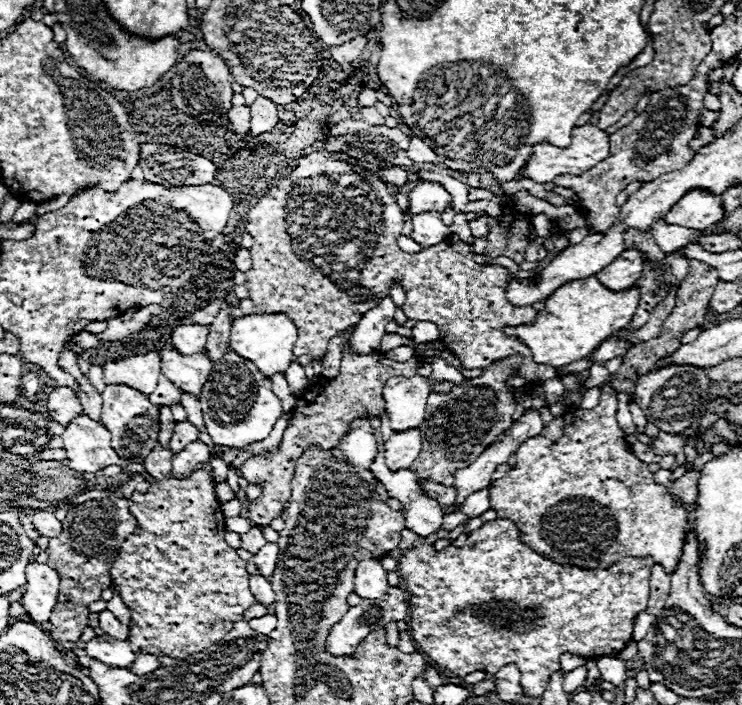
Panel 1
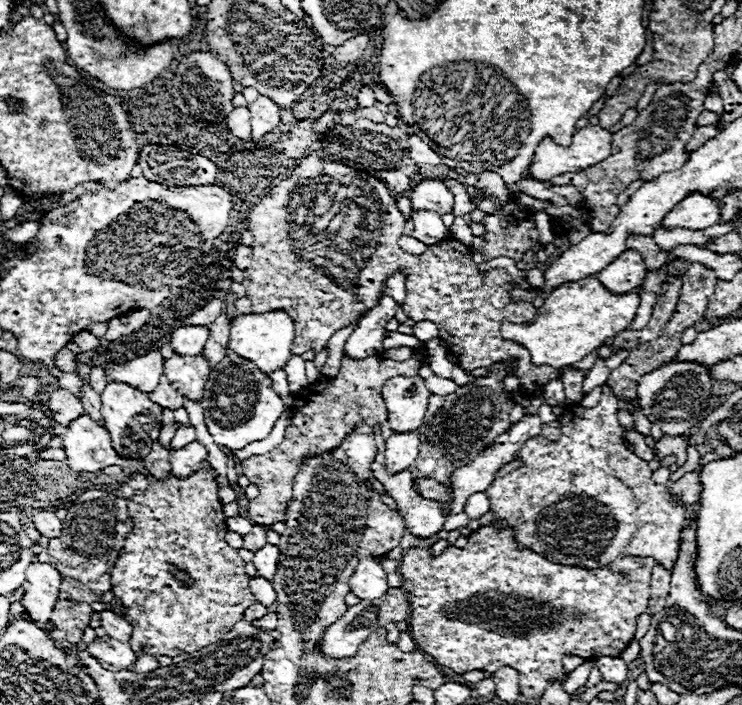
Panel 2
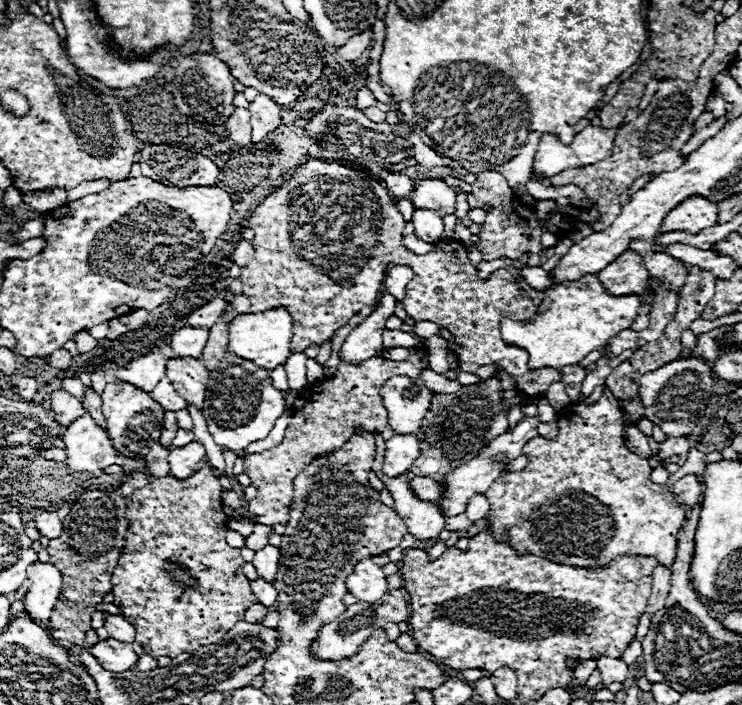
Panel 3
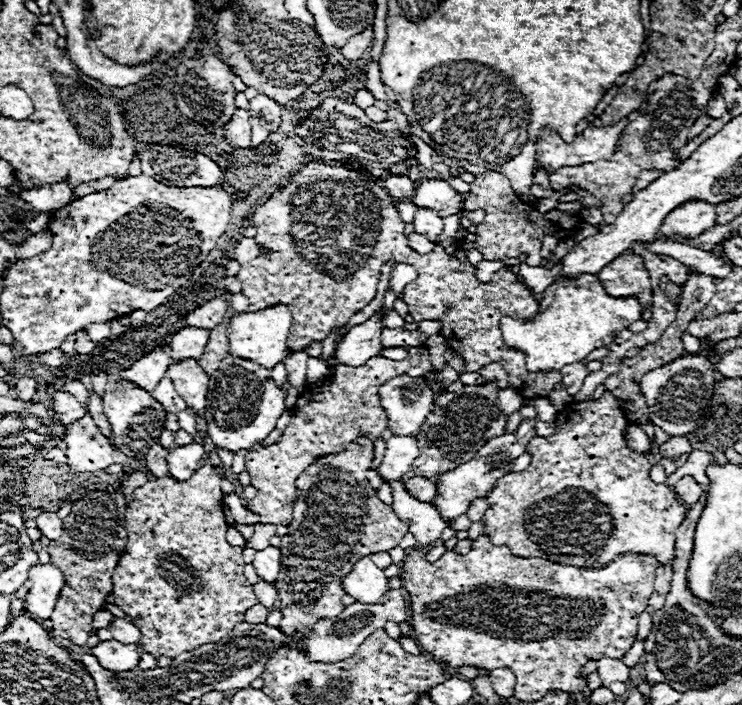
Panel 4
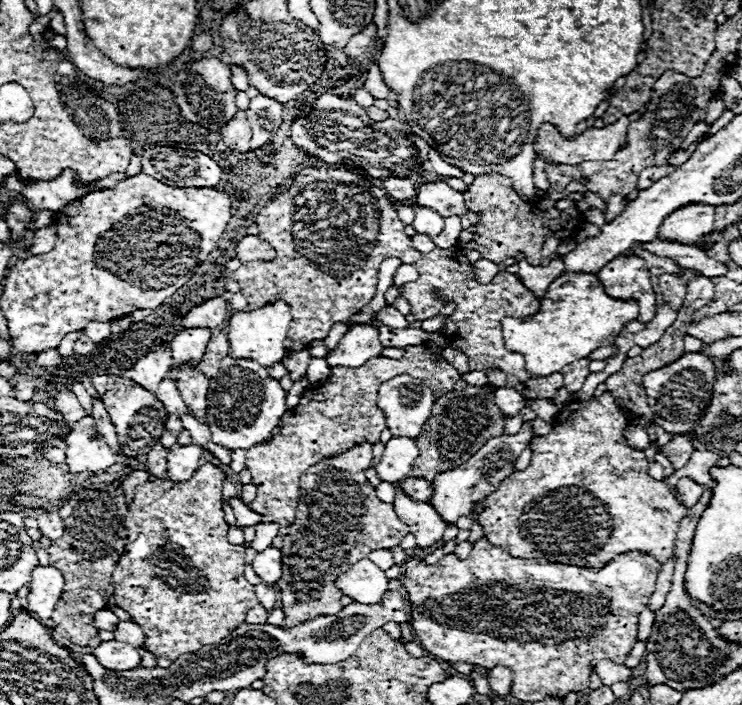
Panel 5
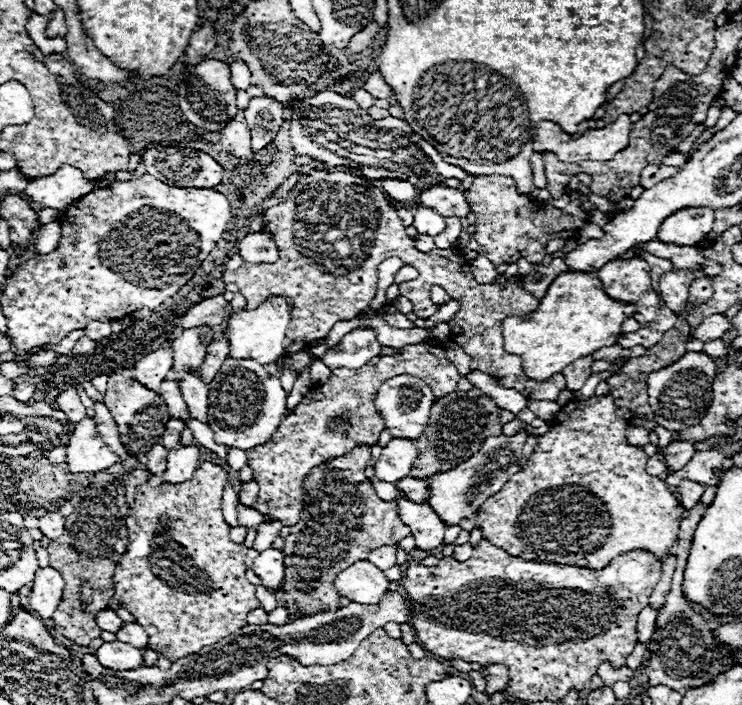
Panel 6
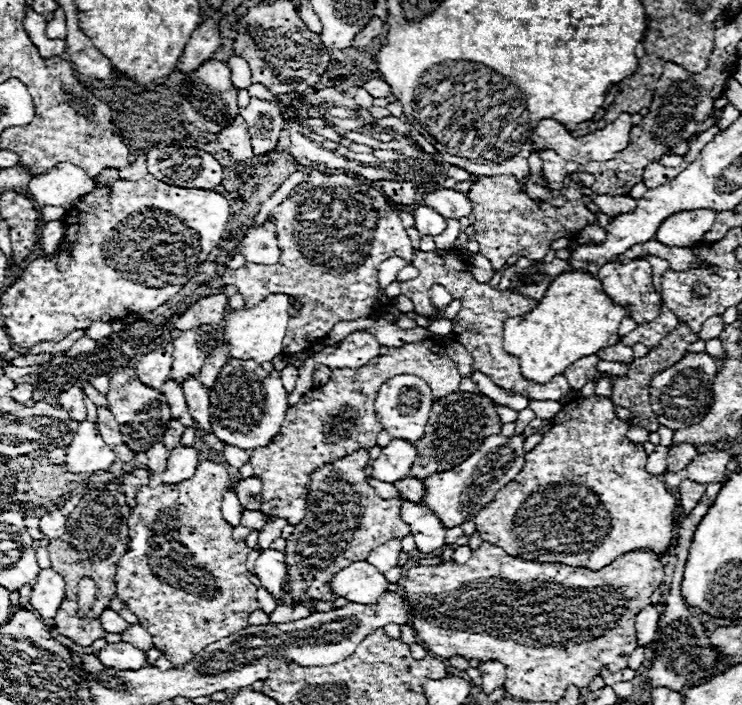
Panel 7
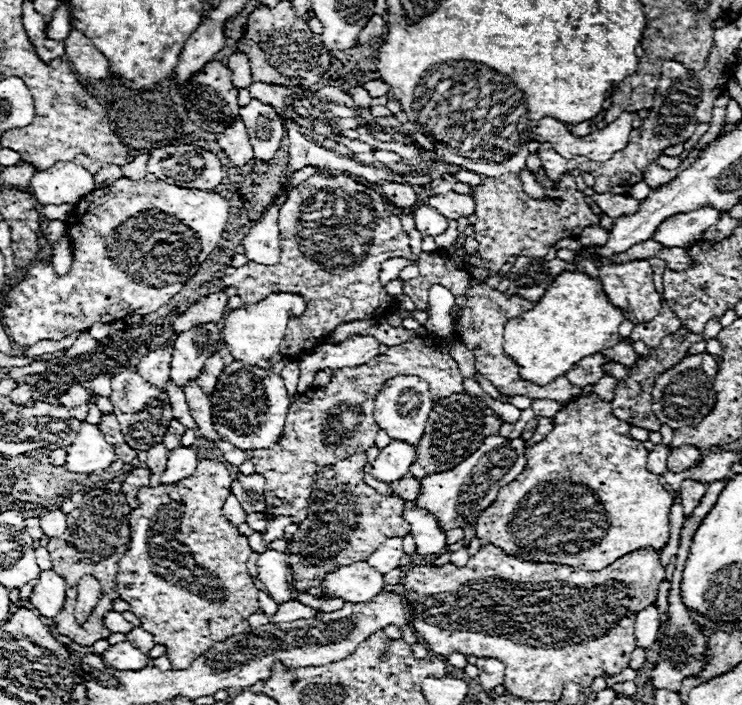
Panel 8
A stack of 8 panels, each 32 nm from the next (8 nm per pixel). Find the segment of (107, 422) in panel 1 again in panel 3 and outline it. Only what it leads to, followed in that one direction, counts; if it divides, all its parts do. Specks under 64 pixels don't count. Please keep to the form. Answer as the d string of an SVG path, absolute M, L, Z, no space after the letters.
M108 382L104 392L102 392L102 412L104 412L104 418L108 422L108 432L114 440L114 446L116 450L124 450L124 444L122 444L122 436L124 438L130 438L134 442L146 442L146 444L126 444L126 448L134 454L126 454L126 456L134 456L134 458L142 458L148 454L150 446L158 442L158 436L160 436L160 430L162 430L162 418L164 418L164 408L154 402L150 398L148 392L128 384L128 382Z

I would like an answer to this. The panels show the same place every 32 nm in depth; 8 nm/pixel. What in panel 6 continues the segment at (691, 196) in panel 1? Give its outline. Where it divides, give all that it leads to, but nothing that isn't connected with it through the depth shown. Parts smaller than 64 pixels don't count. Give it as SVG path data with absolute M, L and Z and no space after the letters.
M700 206L678 210L672 218L666 218L658 230L658 240L668 244L680 246L694 246L698 244L708 232L712 232L714 224L714 210Z

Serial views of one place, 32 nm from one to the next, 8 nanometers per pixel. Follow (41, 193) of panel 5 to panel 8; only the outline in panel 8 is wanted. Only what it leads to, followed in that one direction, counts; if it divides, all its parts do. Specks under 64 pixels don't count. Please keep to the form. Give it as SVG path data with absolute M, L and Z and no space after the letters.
M60 162L44 172L36 172L28 184L30 194L34 194L40 206L74 204L94 188L94 176L72 162Z

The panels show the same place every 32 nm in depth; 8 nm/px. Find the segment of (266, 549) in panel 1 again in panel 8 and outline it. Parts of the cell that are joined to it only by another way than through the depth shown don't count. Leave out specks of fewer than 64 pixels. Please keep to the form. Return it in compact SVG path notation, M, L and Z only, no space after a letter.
M266 550L258 556L258 580L264 582L268 594L276 598L278 604L288 602L292 598L292 590L288 584L288 564L286 564L286 554L276 552L276 550Z

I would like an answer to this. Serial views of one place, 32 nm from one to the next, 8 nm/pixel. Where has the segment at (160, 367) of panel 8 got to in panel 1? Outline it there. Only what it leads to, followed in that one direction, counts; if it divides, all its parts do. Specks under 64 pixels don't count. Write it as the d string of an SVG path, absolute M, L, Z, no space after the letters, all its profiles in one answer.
M156 352L136 354L128 358L104 360L104 382L126 384L142 394L152 394L160 376L160 356Z

